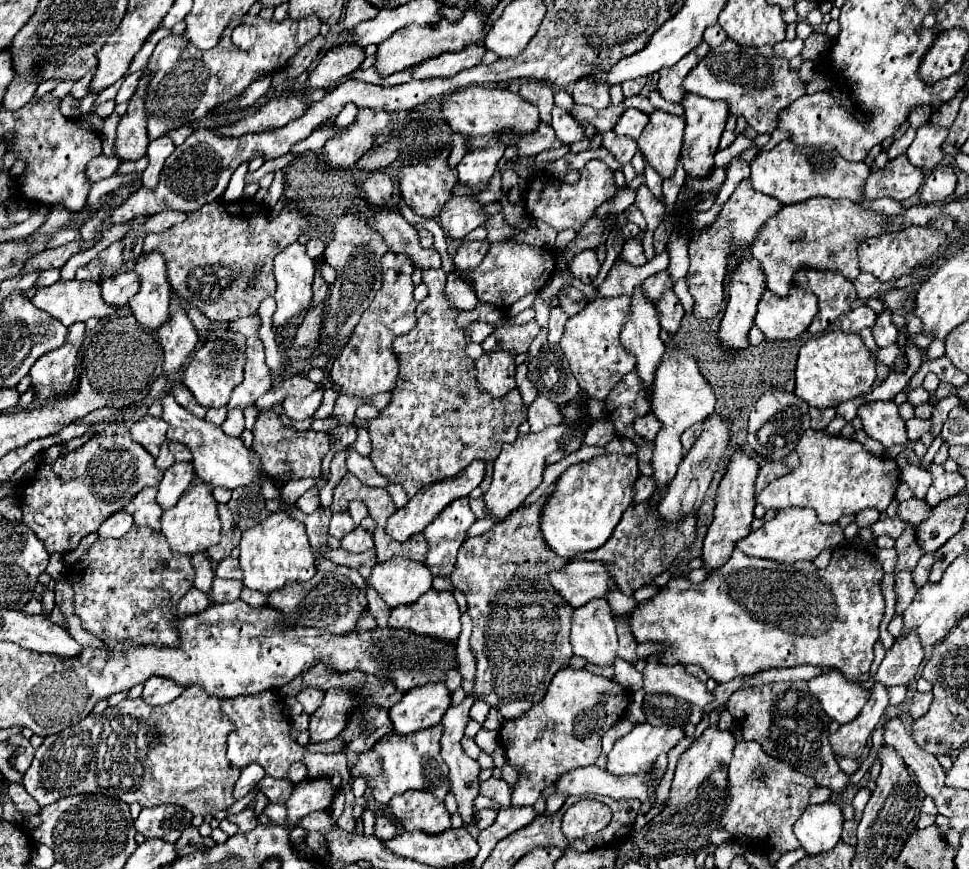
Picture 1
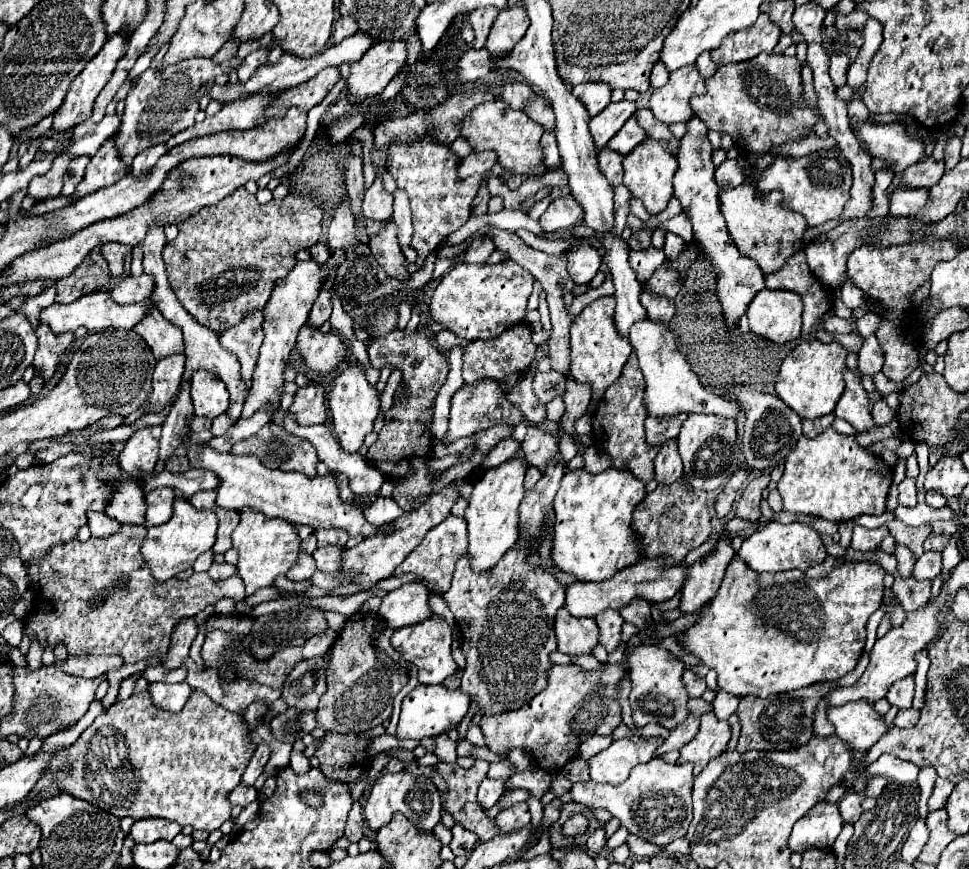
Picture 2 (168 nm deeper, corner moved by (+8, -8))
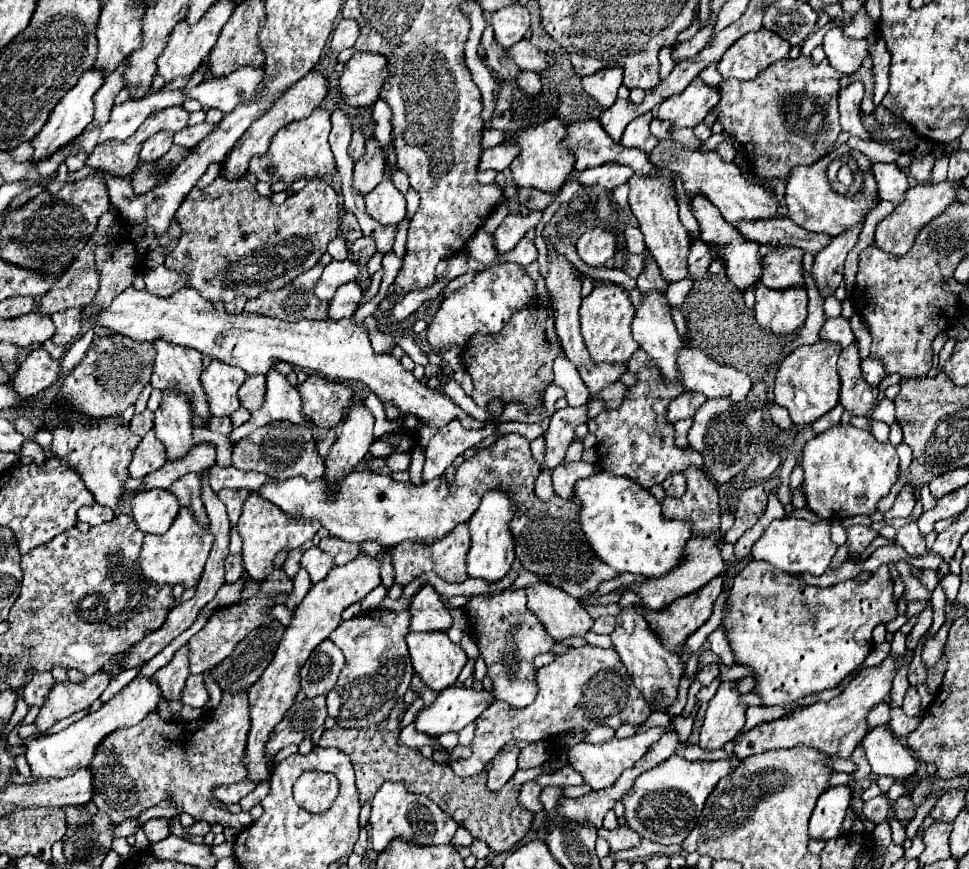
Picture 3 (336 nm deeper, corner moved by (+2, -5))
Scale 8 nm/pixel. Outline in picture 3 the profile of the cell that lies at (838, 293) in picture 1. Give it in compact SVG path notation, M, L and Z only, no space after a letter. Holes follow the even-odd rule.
M777 248L775 252L767 254L763 258L763 276L761 284L767 288L791 288L791 286L803 286L803 250L799 248Z

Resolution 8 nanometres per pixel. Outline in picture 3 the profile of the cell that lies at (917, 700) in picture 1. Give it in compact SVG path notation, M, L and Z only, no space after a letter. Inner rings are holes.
M893 708L891 710L889 724L891 724L891 730L893 730L895 736L907 736L909 732L913 732L919 726L919 722L921 722L921 716L911 718L911 716L903 714L903 708Z

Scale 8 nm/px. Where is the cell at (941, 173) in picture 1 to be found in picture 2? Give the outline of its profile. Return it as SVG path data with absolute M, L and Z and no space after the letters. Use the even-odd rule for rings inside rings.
M895 187L891 191L889 197L889 213L899 217L899 215L907 215L909 213L917 213L917 209L921 209L921 205L925 205L925 201L929 201L929 191L927 189L911 189L911 187Z

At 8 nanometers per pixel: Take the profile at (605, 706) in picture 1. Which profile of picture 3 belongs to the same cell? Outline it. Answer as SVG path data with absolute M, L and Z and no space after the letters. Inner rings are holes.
M571 648L569 652L559 654L551 664L539 668L539 692L533 704L525 708L511 708L503 700L495 700L491 708L487 708L477 718L471 758L453 760L451 768L457 776L475 776L511 738L531 744L541 740L555 740L569 730L589 732L595 726L611 726L617 730L623 724L639 726L649 718L649 714L651 708L635 688L627 668L613 648Z

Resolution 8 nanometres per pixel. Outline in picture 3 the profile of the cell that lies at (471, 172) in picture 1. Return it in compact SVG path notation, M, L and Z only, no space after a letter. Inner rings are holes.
M503 142L503 144L495 146L495 148L487 148L481 154L479 170L493 168L493 170L499 170L501 172L501 170L505 170L513 162L513 158L517 154L519 154L519 148L515 144L511 144L511 142Z

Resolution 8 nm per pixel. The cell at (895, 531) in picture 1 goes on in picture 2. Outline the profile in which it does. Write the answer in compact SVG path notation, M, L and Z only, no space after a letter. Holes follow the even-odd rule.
M855 525L853 529L853 541L851 541L851 547L855 551L875 551L879 549L883 537L887 535L889 531L885 527L877 527L877 529L865 529L861 525Z

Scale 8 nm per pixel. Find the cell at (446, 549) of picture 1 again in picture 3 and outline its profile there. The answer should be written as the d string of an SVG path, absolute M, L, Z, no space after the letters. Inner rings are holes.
M463 522L451 534L445 534L443 538L423 546L421 542L401 542L399 546L391 548L391 562L395 568L395 582L405 586L423 572L437 572L447 582L465 582L467 580L467 550L471 548L471 534L469 524Z

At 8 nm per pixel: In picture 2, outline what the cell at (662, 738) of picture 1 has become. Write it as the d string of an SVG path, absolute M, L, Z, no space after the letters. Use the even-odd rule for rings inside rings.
M637 735L613 741L605 751L587 761L591 781L611 785L623 783L637 763L647 763L653 759L655 749L662 742L661 737L646 739Z

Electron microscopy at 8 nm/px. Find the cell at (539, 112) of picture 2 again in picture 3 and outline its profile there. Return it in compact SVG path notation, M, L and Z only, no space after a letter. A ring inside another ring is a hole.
M521 72L519 74L519 88L525 92L525 94L539 94L541 90L541 78L537 72Z

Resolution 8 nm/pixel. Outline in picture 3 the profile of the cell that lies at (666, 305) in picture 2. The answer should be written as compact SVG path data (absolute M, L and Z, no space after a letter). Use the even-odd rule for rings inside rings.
M647 256L647 266L643 270L643 274L637 278L637 288L643 292L643 294L649 294L649 292L659 292L659 294L665 294L667 292L667 282L663 282L661 274L659 274L659 266L655 264L655 260L651 256Z

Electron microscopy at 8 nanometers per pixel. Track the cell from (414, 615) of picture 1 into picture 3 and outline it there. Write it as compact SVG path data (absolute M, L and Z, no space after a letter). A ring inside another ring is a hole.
M409 632L405 638L413 670L435 692L455 684L467 656L445 632Z

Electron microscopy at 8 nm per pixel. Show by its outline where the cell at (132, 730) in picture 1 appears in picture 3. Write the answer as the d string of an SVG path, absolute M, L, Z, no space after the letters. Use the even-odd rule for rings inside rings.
M223 694L221 704L209 712L207 716L201 716L191 722L179 722L179 720L165 720L159 716L159 710L153 710L143 718L139 724L123 730L111 732L107 738L103 738L103 744L97 746L95 758L87 766L91 774L95 774L95 794L93 802L97 808L105 810L115 824L135 818L143 810L157 806L159 802L171 800L177 808L177 814L191 814L197 822L205 820L211 826L221 824L221 826L231 826L237 830L247 828L253 820L251 814L233 814L227 808L221 808L215 802L215 786L225 786L225 784L235 784L247 778L247 766L243 762L245 752L247 752L247 734L249 734L251 718L249 718L249 704L247 704L247 694Z

